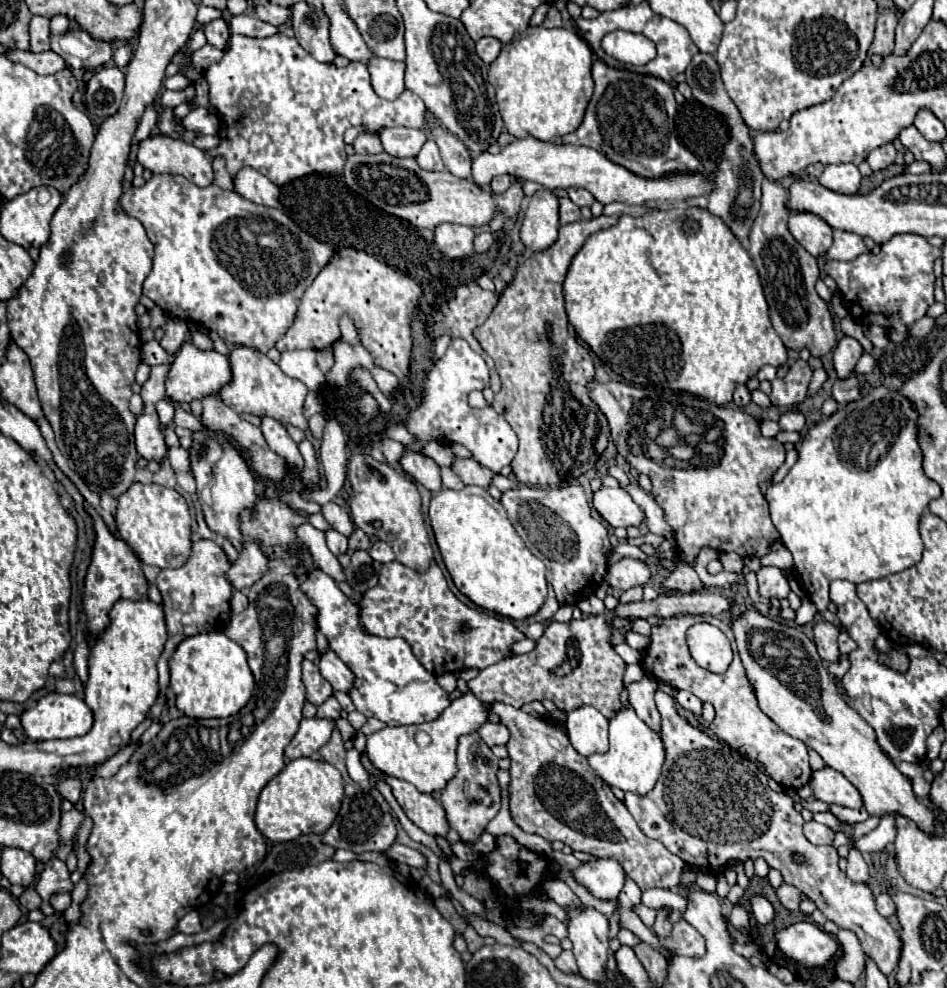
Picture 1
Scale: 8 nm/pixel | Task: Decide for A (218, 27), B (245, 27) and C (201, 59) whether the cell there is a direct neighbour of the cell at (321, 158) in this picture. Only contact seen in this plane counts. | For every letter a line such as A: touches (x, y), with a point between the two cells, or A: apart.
A: touches (227, 42)
B: touches (255, 36)
C: touches (215, 62)

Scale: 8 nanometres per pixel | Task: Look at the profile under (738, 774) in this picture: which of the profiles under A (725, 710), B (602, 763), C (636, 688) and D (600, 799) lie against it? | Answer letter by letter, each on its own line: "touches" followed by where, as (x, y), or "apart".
A: touches (740, 753)
B: touches (659, 774)
C: touches (658, 710)
D: touches (649, 836)

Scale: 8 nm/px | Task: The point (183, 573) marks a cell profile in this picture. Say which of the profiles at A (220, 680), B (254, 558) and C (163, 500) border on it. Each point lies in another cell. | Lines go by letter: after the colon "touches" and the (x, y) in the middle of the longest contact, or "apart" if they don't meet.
A: touches (178, 645)
B: touches (229, 579)
C: touches (180, 565)

